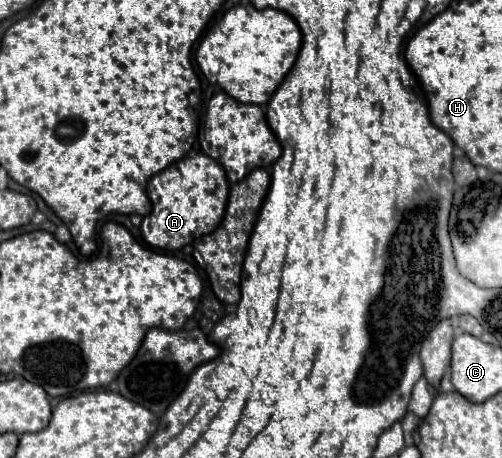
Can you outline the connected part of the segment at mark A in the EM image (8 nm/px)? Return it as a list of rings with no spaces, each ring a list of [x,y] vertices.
[[[208,155],[184,157],[172,163],[168,169],[160,171],[148,181],[146,191],[152,201],[152,213],[144,217],[140,227],[144,241],[156,249],[174,251],[202,235],[212,233],[224,217],[228,189],[230,185],[224,169],[220,169],[220,163],[212,161]]]

